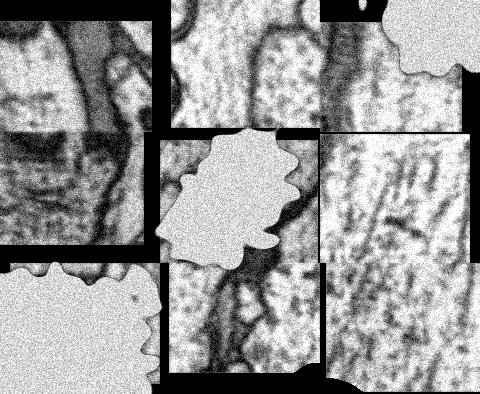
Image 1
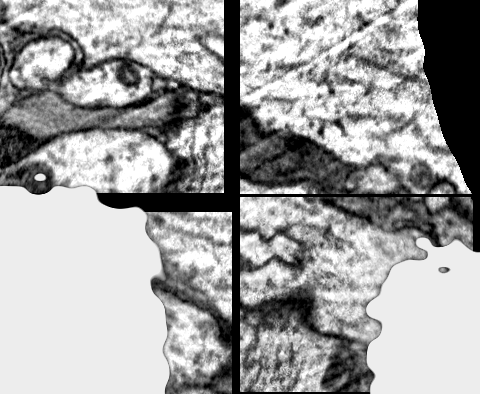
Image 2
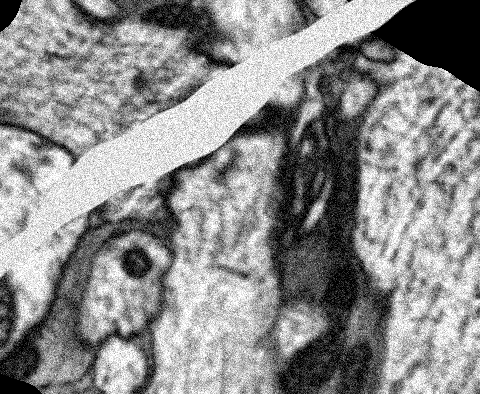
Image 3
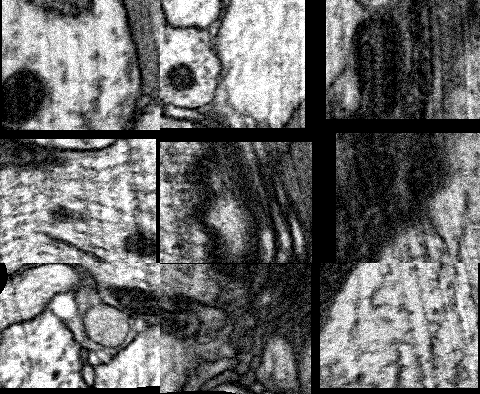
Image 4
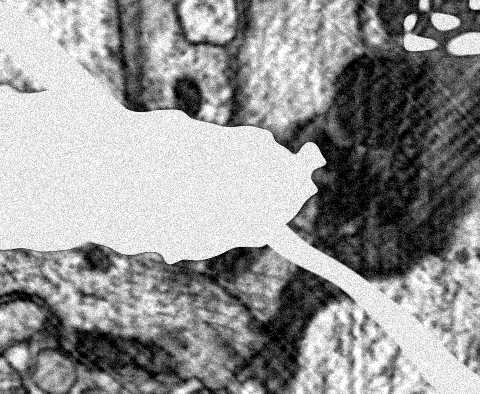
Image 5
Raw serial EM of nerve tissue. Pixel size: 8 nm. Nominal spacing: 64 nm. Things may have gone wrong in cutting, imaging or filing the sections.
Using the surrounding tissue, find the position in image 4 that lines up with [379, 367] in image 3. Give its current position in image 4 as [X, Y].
[435, 93]

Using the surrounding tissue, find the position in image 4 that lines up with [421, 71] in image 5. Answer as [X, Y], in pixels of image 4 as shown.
[416, 23]

